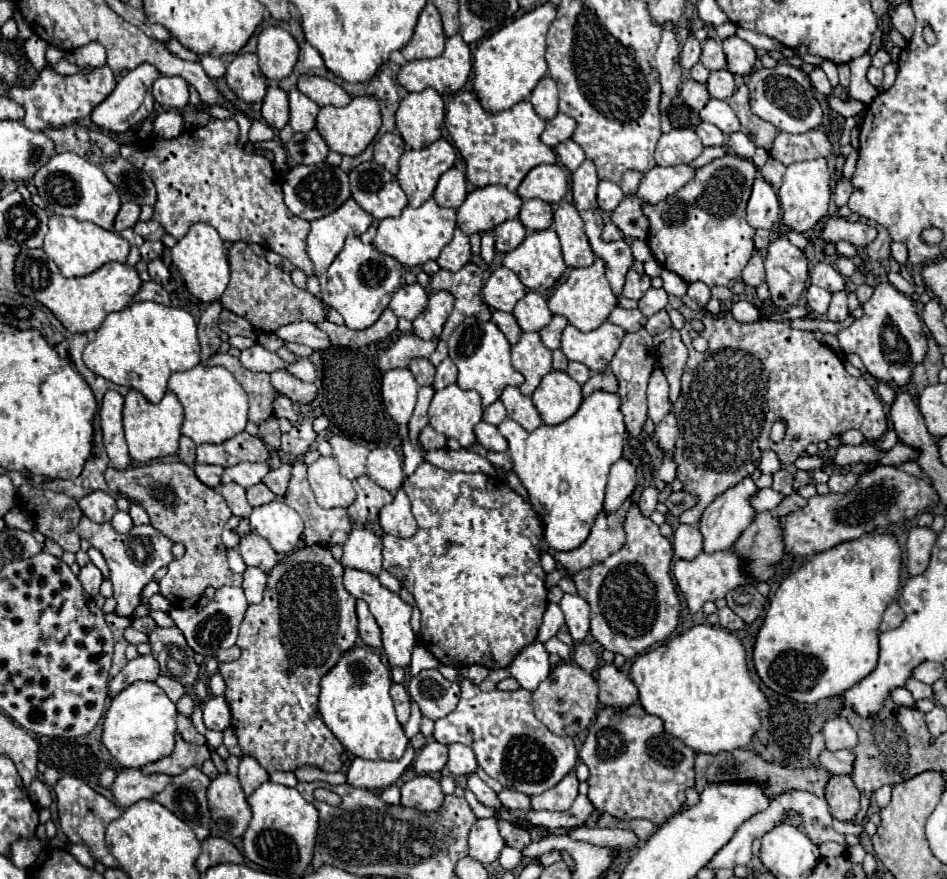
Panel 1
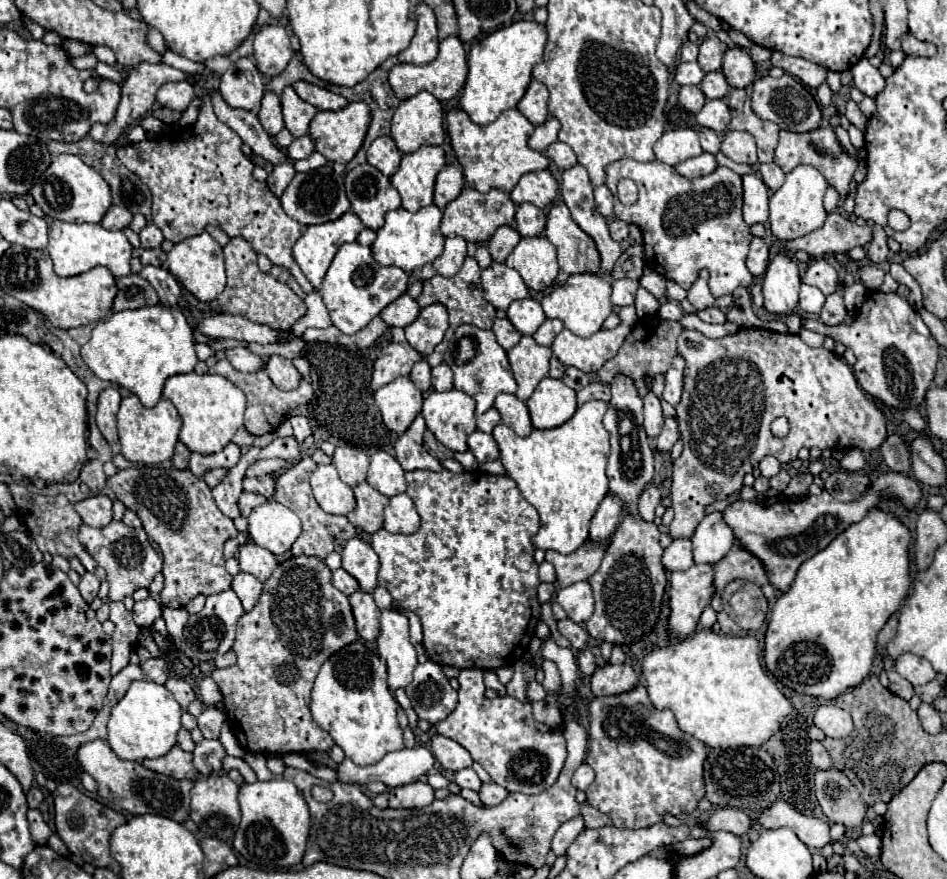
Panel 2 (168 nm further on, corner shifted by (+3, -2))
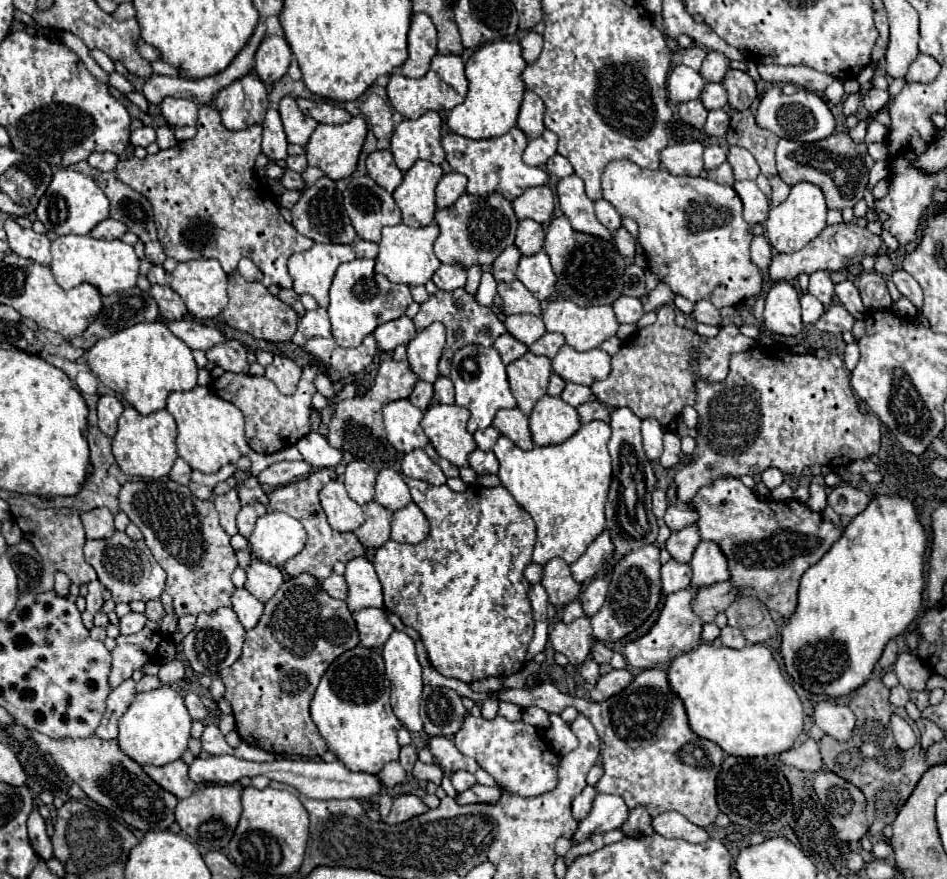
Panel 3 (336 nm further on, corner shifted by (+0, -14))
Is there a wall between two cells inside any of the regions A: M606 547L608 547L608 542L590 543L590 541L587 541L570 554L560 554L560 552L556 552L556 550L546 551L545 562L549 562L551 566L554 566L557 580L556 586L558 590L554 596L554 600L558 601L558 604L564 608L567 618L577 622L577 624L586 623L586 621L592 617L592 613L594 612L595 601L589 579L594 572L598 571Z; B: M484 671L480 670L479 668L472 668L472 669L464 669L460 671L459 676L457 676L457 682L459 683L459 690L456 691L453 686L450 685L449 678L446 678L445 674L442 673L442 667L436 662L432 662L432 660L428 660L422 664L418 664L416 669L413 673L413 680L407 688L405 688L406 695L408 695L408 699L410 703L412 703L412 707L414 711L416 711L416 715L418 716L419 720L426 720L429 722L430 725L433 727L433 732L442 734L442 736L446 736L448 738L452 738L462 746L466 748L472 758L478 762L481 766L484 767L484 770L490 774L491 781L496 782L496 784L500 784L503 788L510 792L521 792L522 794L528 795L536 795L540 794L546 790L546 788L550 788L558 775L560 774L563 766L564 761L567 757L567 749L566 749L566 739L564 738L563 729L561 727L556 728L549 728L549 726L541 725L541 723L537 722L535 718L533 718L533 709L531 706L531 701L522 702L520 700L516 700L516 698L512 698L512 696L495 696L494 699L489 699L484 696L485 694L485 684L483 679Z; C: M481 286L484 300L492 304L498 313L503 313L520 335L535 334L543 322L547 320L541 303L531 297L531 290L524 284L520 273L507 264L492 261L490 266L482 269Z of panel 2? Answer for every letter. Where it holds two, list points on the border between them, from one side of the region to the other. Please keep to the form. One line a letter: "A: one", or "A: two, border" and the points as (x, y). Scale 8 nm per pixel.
A: two, border (588, 581), (585, 579), (575, 581), (570, 585), (558, 588)
B: two, border (457, 691), (457, 702), (453, 710), (433, 727)
C: two, border (530, 297), (516, 299), (503, 313)

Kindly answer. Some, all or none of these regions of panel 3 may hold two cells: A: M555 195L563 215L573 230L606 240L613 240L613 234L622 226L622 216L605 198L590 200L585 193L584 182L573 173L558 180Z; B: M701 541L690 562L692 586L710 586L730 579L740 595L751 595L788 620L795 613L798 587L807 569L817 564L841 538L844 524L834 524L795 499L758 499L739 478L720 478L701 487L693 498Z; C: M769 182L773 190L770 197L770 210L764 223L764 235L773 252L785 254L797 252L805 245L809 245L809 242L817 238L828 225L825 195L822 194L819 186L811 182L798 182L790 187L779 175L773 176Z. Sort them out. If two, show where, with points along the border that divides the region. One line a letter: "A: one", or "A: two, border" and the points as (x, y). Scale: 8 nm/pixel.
A: two, border (594, 201), (594, 216), (612, 234)
B: two, border (702, 541), (704, 539), (713, 540), (720, 547), (727, 562), (730, 578)
C: two, border (791, 187), (788, 195), (782, 201), (770, 207)

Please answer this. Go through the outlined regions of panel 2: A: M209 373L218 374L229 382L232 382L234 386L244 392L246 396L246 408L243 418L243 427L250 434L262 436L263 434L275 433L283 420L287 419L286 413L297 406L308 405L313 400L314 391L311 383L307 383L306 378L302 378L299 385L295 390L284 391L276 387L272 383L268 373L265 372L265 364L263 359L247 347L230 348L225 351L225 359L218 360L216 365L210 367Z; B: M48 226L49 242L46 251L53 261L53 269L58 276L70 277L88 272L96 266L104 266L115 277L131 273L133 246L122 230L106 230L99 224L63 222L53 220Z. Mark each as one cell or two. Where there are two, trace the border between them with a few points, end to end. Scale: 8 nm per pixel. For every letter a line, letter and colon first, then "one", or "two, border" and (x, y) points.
A: two, border (225, 359), (240, 371), (249, 372), (260, 368), (264, 369)
B: one

